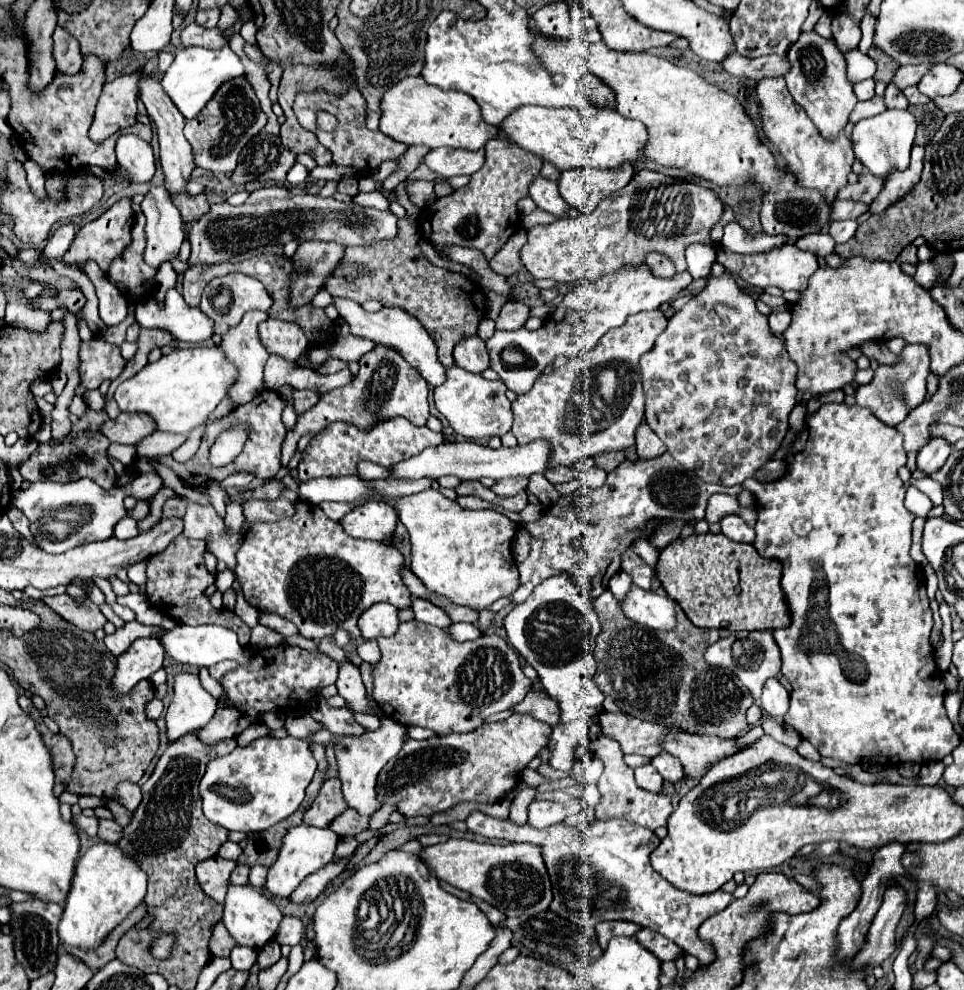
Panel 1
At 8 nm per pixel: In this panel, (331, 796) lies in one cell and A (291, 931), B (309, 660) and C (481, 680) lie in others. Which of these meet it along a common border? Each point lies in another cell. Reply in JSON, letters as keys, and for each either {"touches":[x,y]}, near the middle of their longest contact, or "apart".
{"A":"apart","B":"apart","C":"apart"}

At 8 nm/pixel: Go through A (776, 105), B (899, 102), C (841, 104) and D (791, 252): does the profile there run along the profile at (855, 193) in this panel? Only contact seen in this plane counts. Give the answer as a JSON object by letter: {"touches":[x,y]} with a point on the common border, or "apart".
{"A":{"touches":[840,189]},"B":"apart","C":"apart","D":"apart"}

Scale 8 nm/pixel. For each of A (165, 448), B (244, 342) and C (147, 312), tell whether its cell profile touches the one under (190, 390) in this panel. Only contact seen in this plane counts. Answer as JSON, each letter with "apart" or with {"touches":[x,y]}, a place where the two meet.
{"A":{"touches":[170,432]},"B":{"touches":[230,364]},"C":{"touches":[196,344]}}

